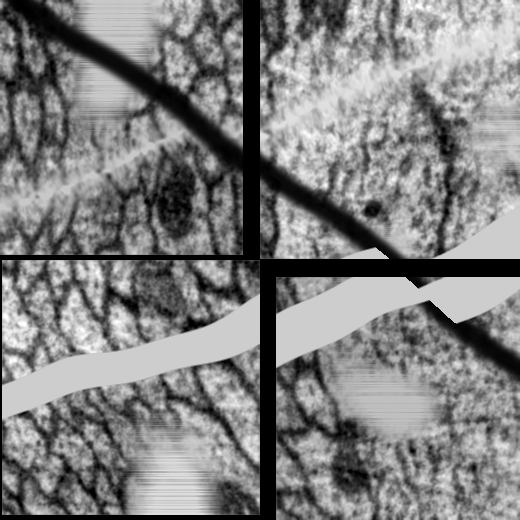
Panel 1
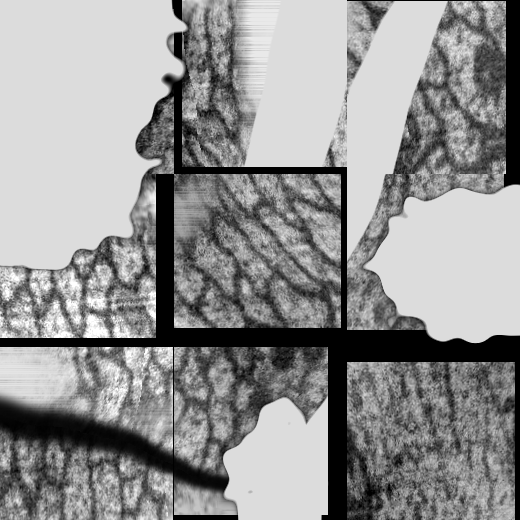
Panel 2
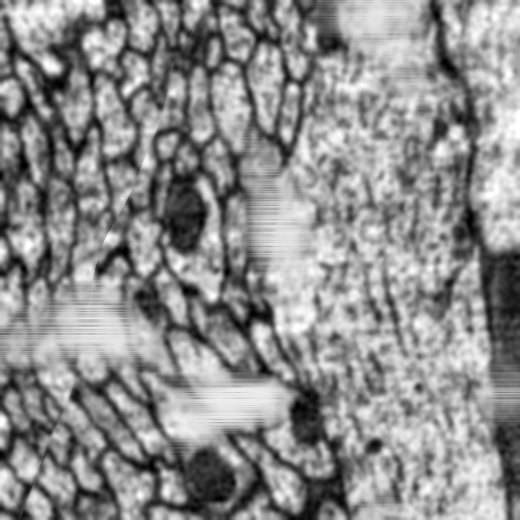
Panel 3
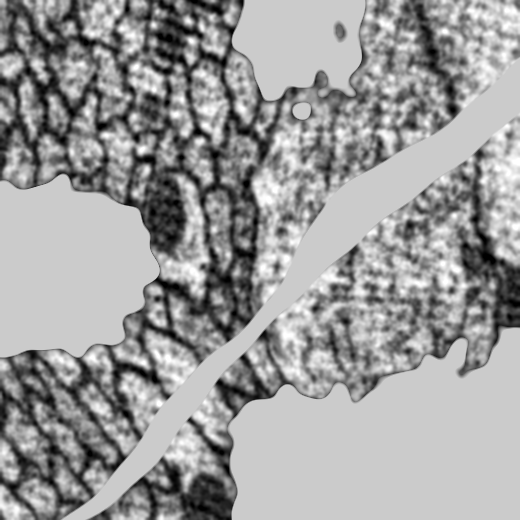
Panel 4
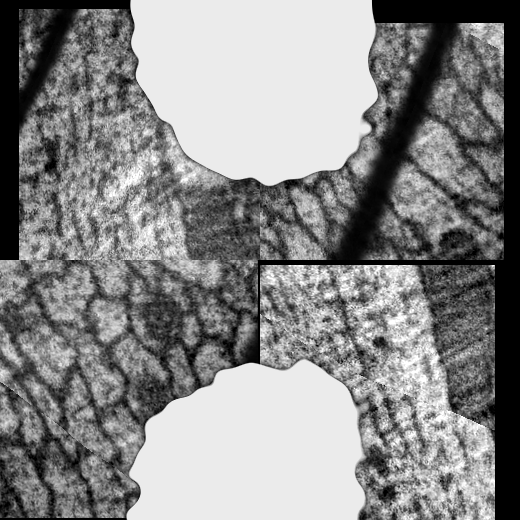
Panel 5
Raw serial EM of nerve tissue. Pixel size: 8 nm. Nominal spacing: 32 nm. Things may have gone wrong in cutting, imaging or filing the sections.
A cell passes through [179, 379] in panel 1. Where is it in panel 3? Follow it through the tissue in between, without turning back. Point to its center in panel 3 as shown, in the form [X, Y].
[147, 321]

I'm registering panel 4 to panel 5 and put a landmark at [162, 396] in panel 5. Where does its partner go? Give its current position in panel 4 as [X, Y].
[158, 109]

